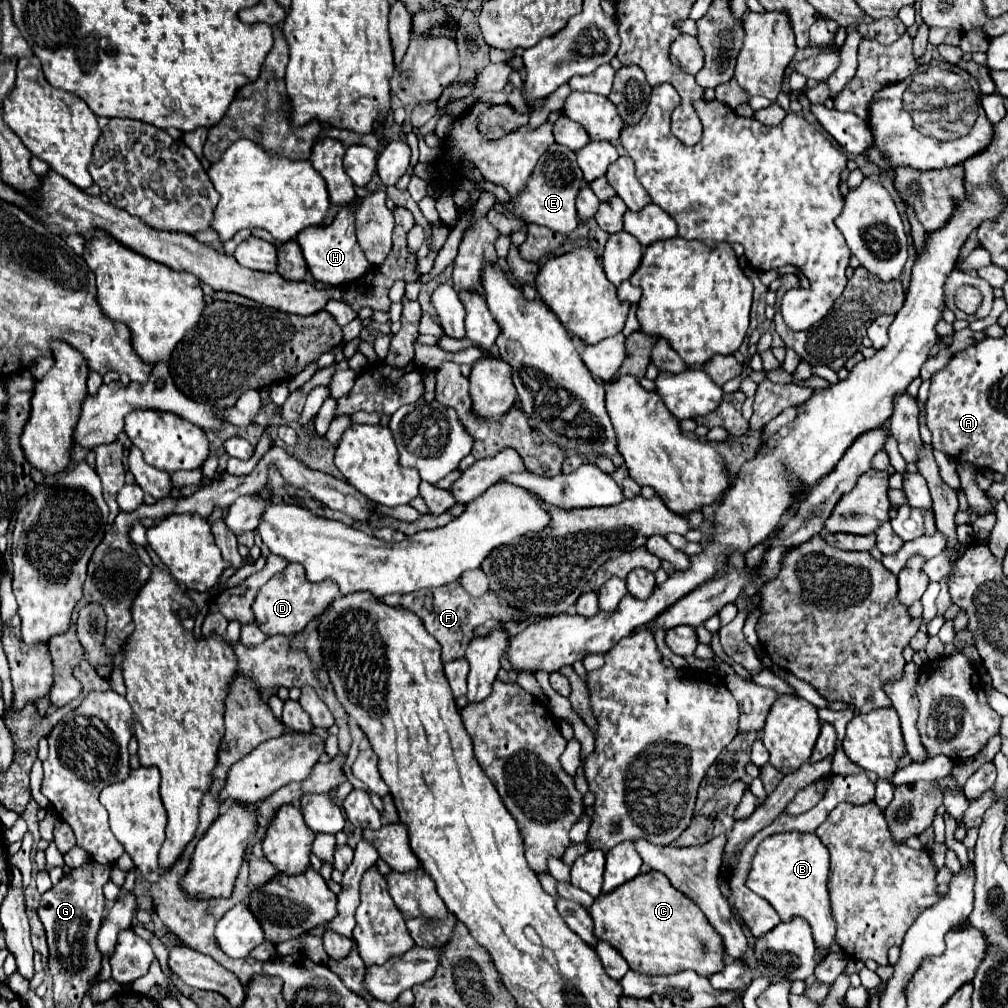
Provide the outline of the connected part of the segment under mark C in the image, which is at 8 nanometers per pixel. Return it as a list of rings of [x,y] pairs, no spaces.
[[[650,871],[646,875],[638,875],[636,879],[620,885],[614,893],[600,895],[594,905],[588,909],[590,917],[594,919],[594,933],[598,939],[612,943],[622,957],[628,961],[632,971],[640,971],[646,975],[672,975],[686,969],[696,971],[698,975],[710,977],[724,969],[724,941],[708,923],[700,907],[676,887],[672,887],[670,879],[660,871]]]

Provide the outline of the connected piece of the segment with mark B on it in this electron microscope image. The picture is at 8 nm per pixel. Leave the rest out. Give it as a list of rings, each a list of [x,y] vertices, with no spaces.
[[[780,833],[764,839],[754,855],[752,869],[748,875],[748,887],[764,897],[780,915],[782,921],[792,917],[804,917],[814,933],[816,947],[822,951],[822,957],[828,955],[828,949],[836,945],[836,921],[830,907],[828,893],[828,875],[830,875],[830,851],[814,833]]]

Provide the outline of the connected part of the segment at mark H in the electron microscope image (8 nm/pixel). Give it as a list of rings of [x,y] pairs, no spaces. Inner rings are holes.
[[[340,209],[334,217],[334,221],[326,227],[306,227],[304,231],[300,231],[300,235],[296,237],[296,241],[302,247],[304,259],[308,263],[310,273],[314,275],[314,279],[324,281],[328,285],[344,285],[350,281],[356,281],[360,275],[368,273],[368,269],[372,267],[362,249],[358,247],[356,241],[356,231],[354,231],[354,217],[348,209]]]

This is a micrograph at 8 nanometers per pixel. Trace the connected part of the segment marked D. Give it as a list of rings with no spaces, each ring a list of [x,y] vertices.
[[[288,563],[288,567],[274,575],[266,585],[260,587],[256,601],[252,605],[256,623],[264,635],[294,635],[302,631],[316,615],[320,615],[330,601],[334,601],[340,595],[340,589],[332,579],[312,583],[304,575],[304,567],[298,563]]]

